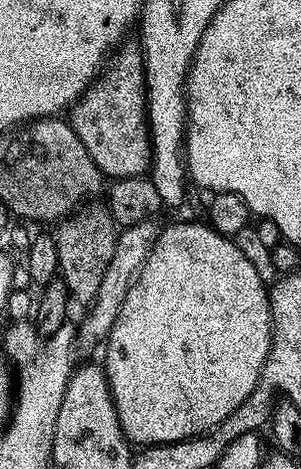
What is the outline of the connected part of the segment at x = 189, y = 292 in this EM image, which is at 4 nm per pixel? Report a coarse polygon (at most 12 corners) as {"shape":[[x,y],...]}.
{"shape":[[203,221],[161,229],[106,343],[140,448],[260,383],[269,287]]}

